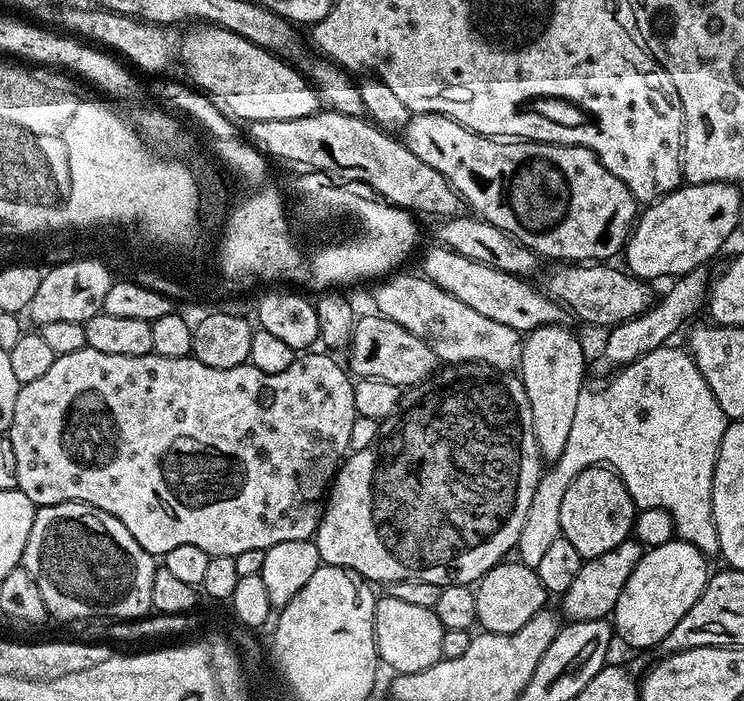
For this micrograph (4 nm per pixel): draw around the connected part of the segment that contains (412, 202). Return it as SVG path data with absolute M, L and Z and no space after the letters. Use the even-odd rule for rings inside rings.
M321 110L306 118L254 120L247 125L248 136L273 161L289 160L305 169L337 181L357 180L368 184L379 199L407 208L413 214L425 212L435 218L455 216L461 211L460 195L434 166L426 166L395 135L377 128L364 116L347 116Z

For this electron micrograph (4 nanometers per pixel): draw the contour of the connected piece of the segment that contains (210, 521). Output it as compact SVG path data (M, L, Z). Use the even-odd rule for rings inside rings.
M87 347L74 350L74 354L57 356L54 366L50 366L42 378L20 385L18 402L14 402L14 422L8 427L6 435L14 446L14 462L18 462L16 488L37 506L82 502L118 518L122 526L134 534L134 542L138 542L138 546L154 558L162 558L178 546L198 546L206 550L208 556L236 557L245 550L278 546L278 542L313 539L324 514L330 485L340 471L342 461L349 455L350 429L357 418L353 377L343 363L340 365L332 357L335 355L316 351L297 355L295 362L286 366L282 374L266 374L249 363L233 368L202 366L202 362L191 355L182 358L162 358L155 354L127 356L102 354L102 350Z

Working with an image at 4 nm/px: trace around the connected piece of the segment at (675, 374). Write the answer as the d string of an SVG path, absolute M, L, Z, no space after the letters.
M665 346L654 350L650 354L646 354L642 358L638 358L634 362L630 362L626 367L619 369L601 388L585 387L578 398L578 407L574 409L574 423L570 425L570 438L566 438L566 450L562 450L562 454L551 465L552 468L541 475L538 486L534 492L534 499L530 502L530 514L526 514L526 522L522 522L522 534L518 534L518 542L516 547L522 554L522 564L527 568L536 568L538 561L546 554L546 550L554 543L554 538L558 538L560 534L560 503L566 494L566 490L570 486L570 482L582 470L587 468L595 468L600 465L607 466L624 481L624 485L628 487L628 493L632 495L632 503L637 509L641 508L661 508L671 513L676 522L676 535L679 539L690 542L694 546L698 546L705 556L712 558L720 551L720 543L718 542L718 526L714 526L714 506L712 505L712 487L714 486L714 470L716 469L716 456L720 453L720 443L724 437L726 427L726 417L722 406L714 398L714 394L710 390L710 386L706 382L706 378L702 378L702 374L698 370L698 366L693 362L691 355L683 347L672 348L673 346Z

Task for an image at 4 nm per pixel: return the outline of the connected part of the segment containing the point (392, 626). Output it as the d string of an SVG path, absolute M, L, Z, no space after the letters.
M387 594L381 595L374 610L374 634L376 655L393 668L393 673L421 672L442 659L442 634L444 627L438 622L435 610L426 606L414 606L401 602Z

